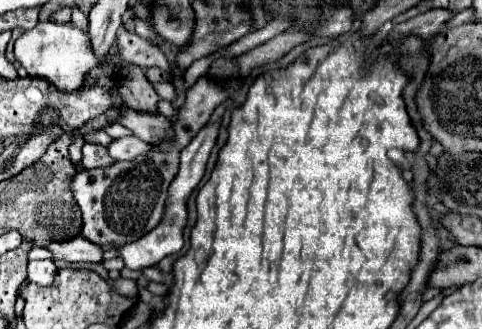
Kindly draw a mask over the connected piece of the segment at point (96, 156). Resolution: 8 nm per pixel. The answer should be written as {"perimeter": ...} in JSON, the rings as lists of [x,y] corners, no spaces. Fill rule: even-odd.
{"perimeter":[[[86,143],[82,147],[82,161],[76,163],[76,171],[106,167],[106,165],[112,165],[112,163],[114,163],[114,159],[110,159],[110,155],[108,155],[104,145],[90,145],[90,143]]]}

